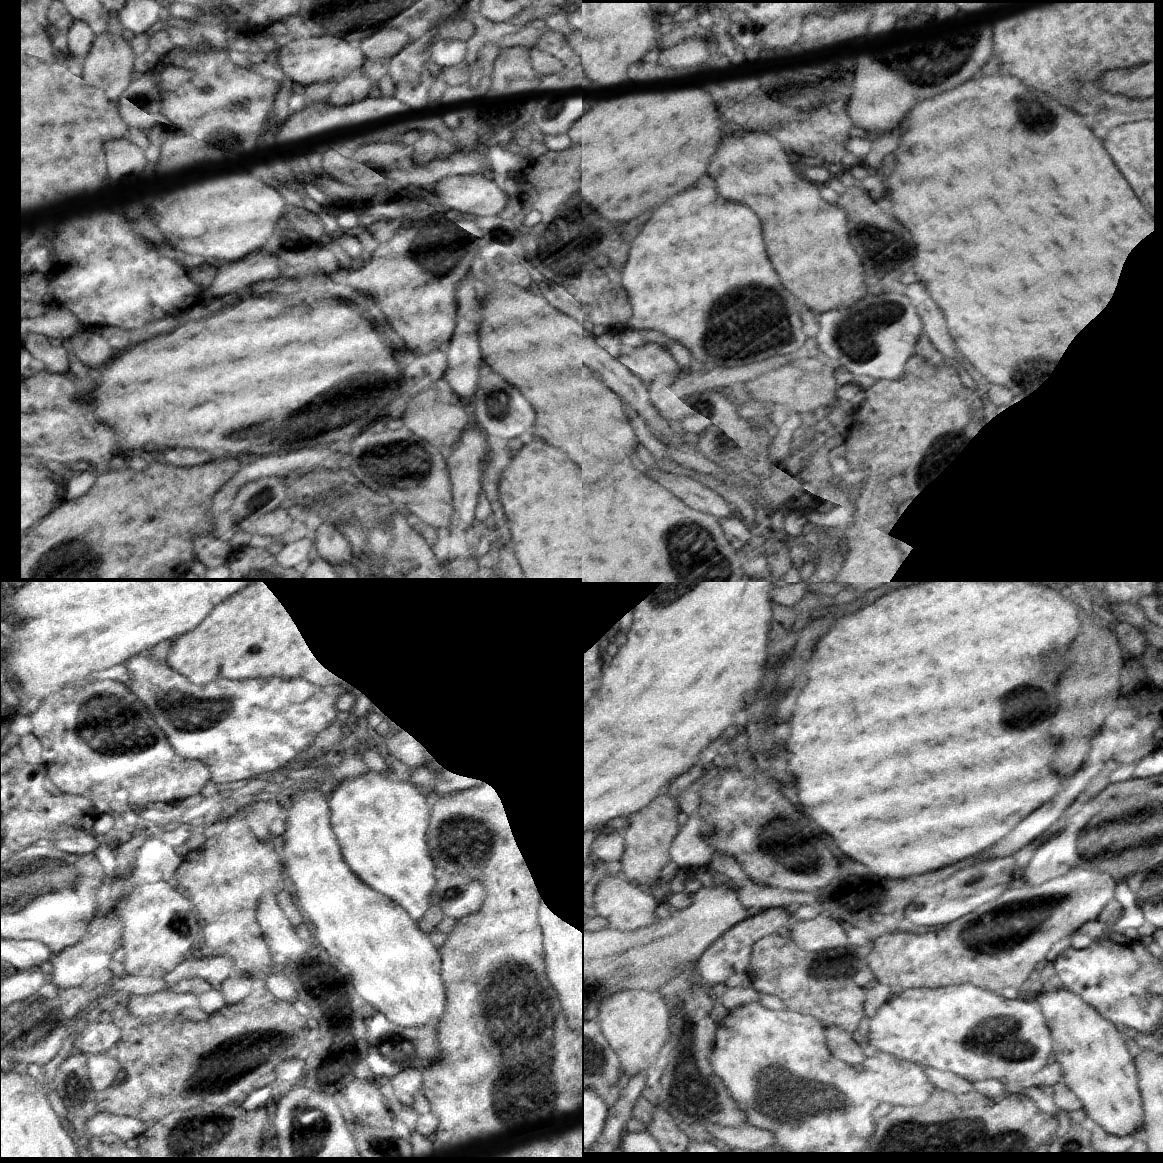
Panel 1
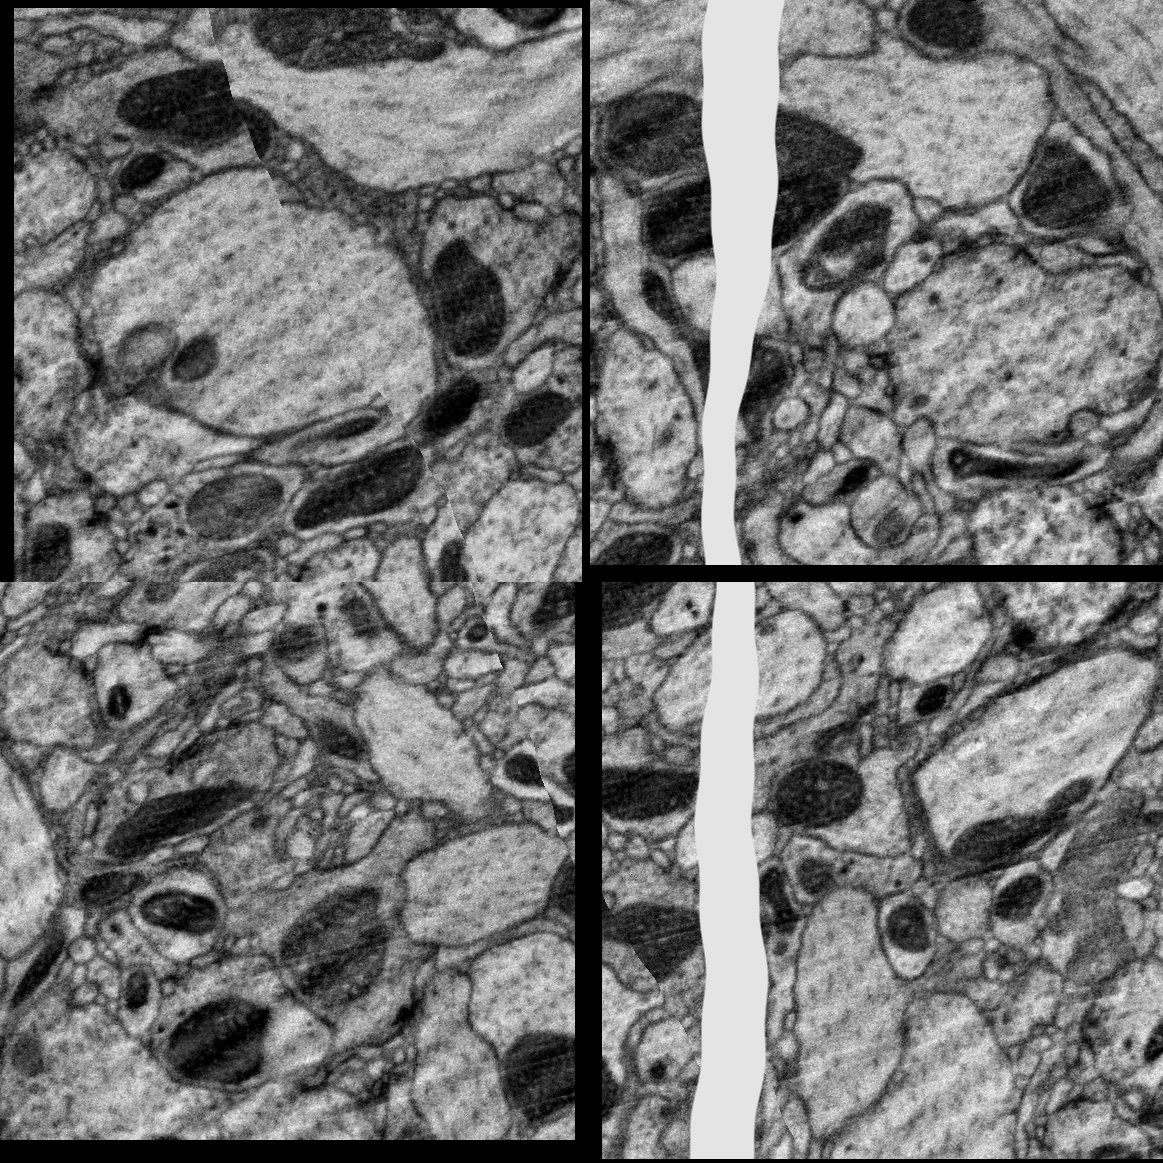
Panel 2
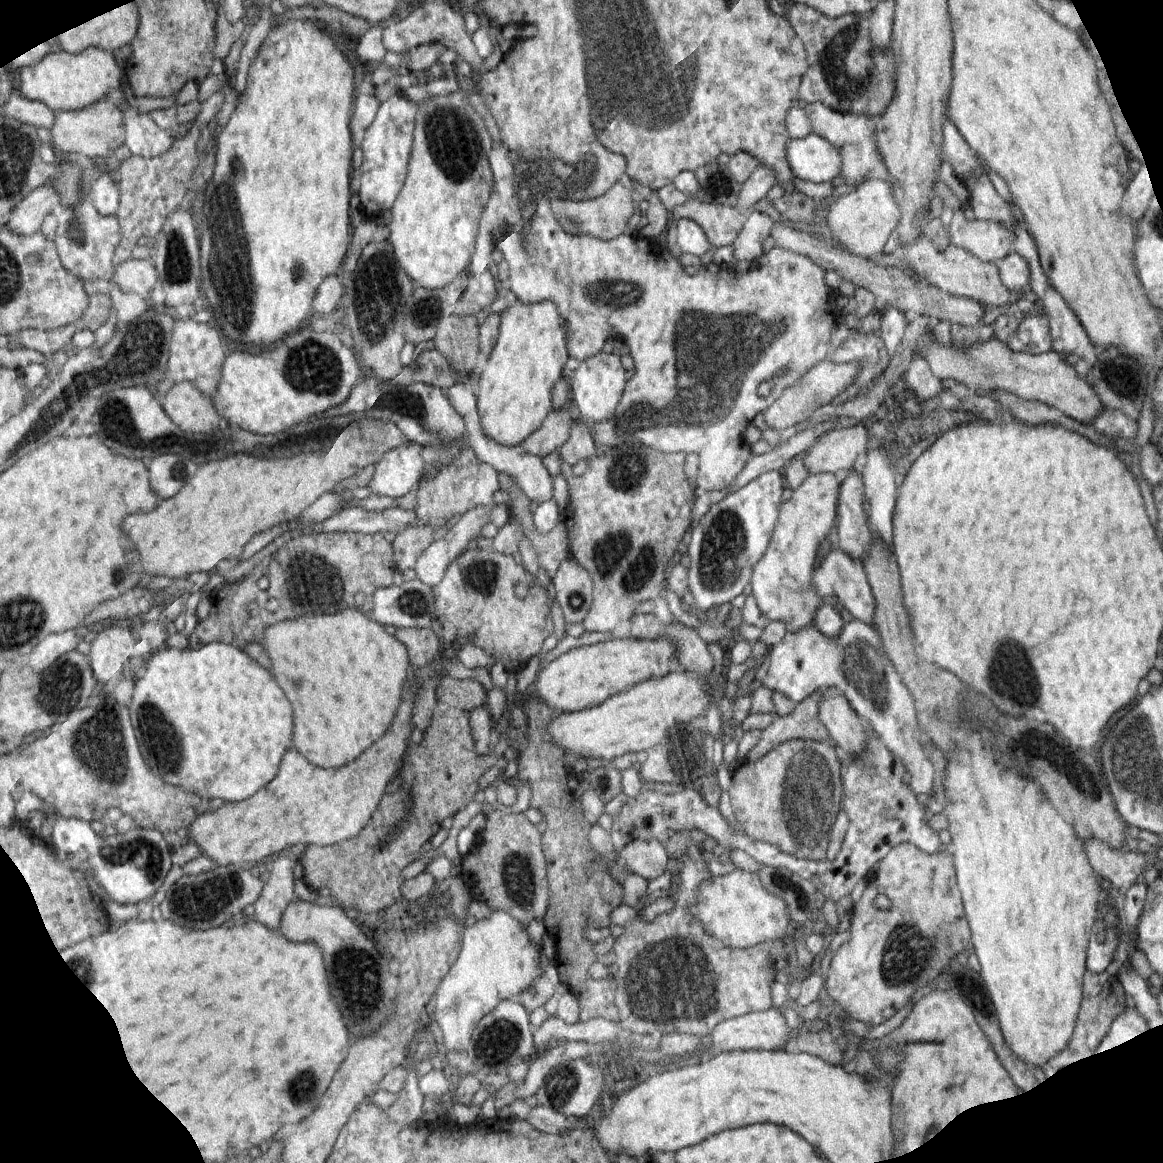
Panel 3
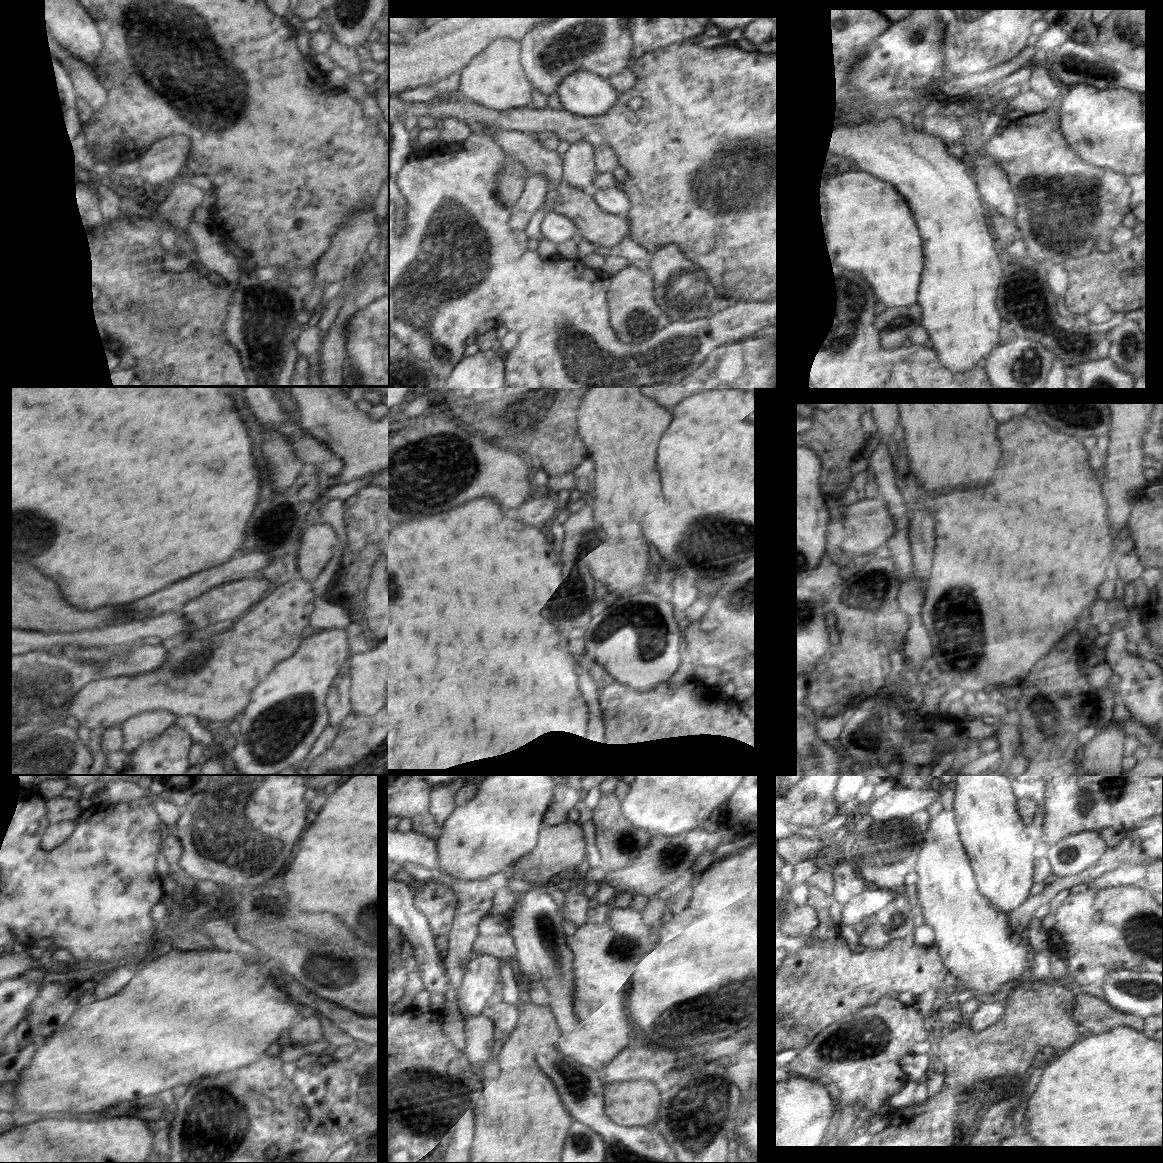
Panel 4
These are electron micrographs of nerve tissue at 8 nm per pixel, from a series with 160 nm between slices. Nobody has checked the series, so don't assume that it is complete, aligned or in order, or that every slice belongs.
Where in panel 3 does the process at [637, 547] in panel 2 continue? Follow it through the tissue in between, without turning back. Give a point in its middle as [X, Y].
[627, 513]

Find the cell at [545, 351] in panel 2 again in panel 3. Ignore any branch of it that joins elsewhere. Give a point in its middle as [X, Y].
[836, 451]

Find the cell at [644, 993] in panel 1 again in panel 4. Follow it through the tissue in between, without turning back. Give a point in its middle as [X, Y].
[494, 79]

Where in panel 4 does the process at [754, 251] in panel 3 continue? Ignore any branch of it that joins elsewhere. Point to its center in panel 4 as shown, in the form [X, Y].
[534, 196]

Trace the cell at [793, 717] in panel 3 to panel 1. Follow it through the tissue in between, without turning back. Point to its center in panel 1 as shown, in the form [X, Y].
[18, 955]

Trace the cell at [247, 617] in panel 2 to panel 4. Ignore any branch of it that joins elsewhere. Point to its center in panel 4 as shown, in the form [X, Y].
[903, 802]

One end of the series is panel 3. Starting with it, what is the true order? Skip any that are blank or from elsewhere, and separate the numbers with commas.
3, 4, 1, 2

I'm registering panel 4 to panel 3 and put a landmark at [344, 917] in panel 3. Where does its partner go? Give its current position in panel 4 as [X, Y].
[508, 451]

